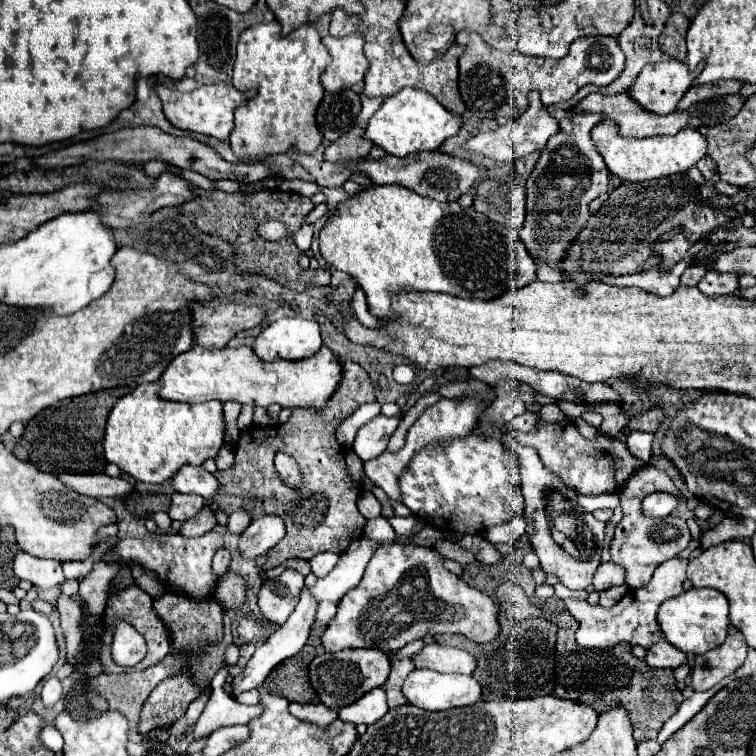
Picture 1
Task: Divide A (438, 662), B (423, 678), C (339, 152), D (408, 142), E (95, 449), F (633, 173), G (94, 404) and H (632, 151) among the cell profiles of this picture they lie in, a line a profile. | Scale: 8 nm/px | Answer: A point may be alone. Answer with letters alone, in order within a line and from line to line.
A
B
C
D
E G
F H

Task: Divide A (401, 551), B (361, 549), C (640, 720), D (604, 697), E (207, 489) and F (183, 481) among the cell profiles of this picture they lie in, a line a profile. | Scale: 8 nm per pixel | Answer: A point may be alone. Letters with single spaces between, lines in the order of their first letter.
A
B
C D
E F

